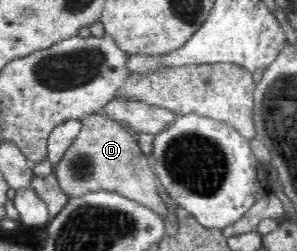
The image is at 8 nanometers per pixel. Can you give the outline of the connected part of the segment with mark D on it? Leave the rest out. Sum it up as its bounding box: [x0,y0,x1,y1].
[52,113,166,220]

